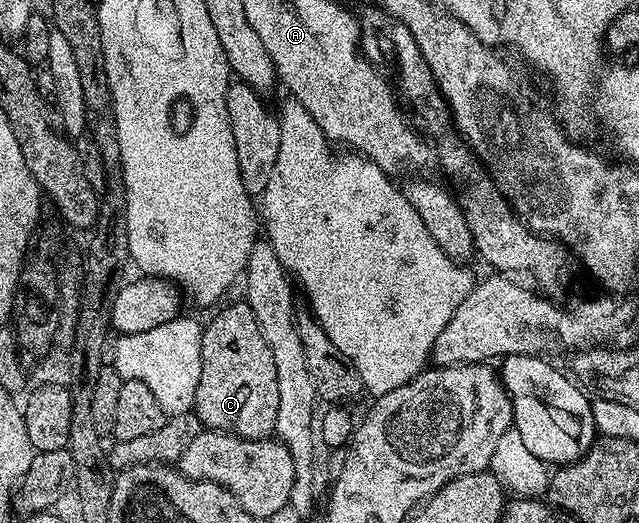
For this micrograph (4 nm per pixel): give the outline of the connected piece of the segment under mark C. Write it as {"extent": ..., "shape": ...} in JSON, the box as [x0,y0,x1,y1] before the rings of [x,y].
{"extent":[193,303,277,440],"shape":[[[247,303],[225,304],[203,329],[201,382],[197,382],[193,411],[204,429],[227,432],[243,440],[265,440],[277,426],[273,350],[269,350],[269,342],[265,342],[265,334],[261,334],[261,326],[257,326],[257,318]]]}

